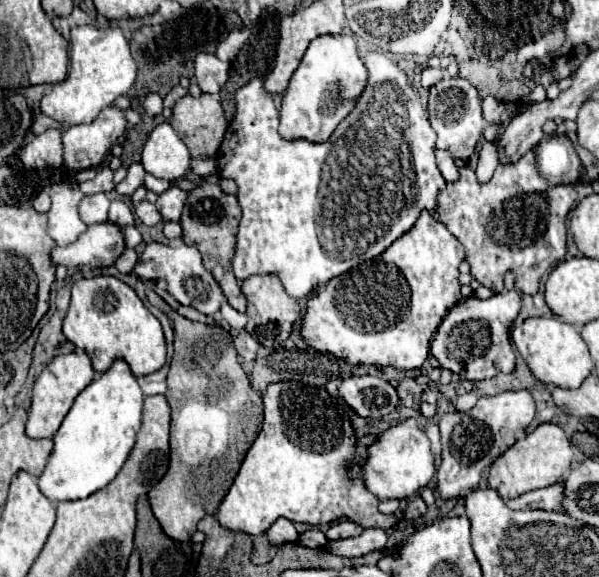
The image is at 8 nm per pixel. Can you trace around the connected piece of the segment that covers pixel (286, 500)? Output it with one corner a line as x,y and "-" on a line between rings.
279,381
267,387
263,395
263,405
265,405
263,429
255,439
255,443
251,445
251,449
247,451
245,461
215,515
223,527
257,537
263,535
271,527
271,523
275,523
279,517
291,519
295,523
309,523
315,527
339,519
349,519
361,525
363,529
377,527
383,531
399,523
395,515
383,515
377,509
379,499
375,499
375,495
367,491
367,485
363,483
367,447
357,445
351,419
341,409
335,397
331,397
325,389
319,387
299,385
293,381

